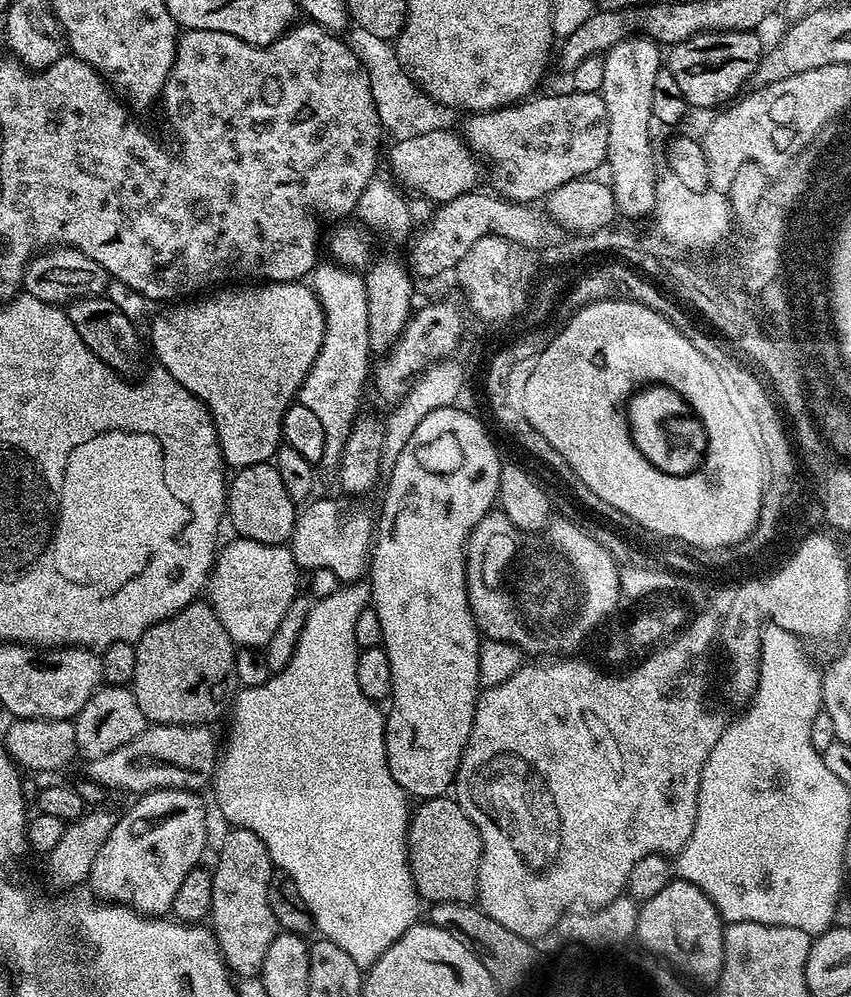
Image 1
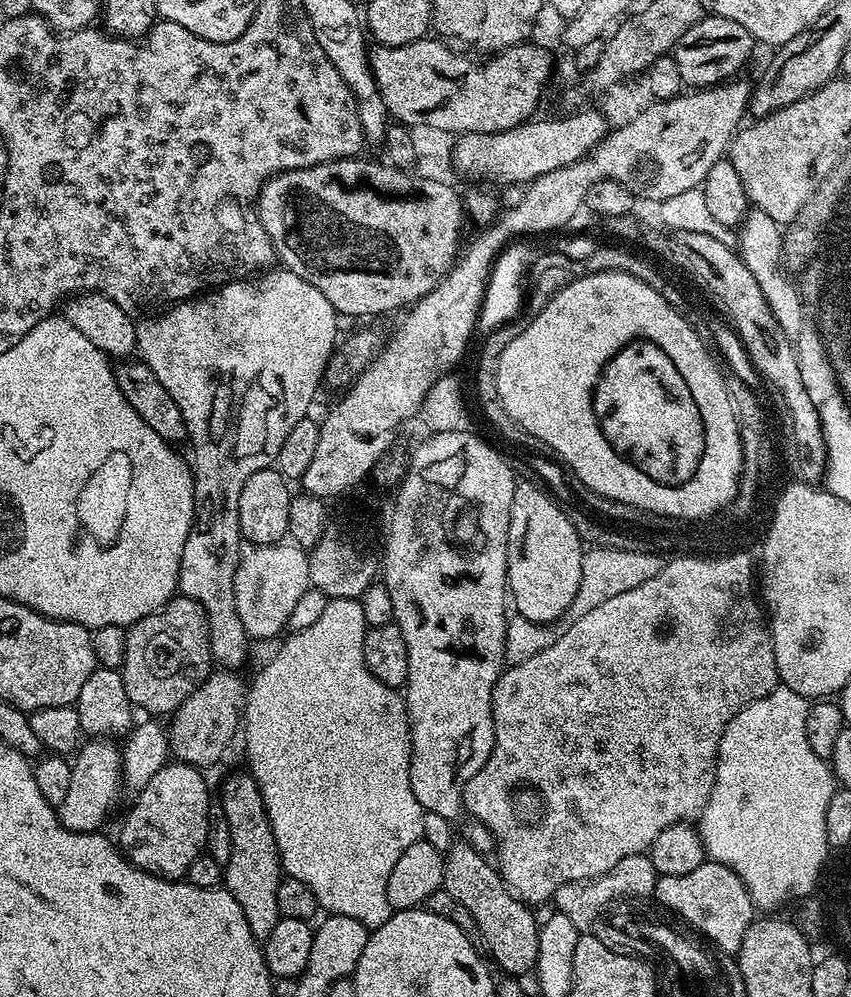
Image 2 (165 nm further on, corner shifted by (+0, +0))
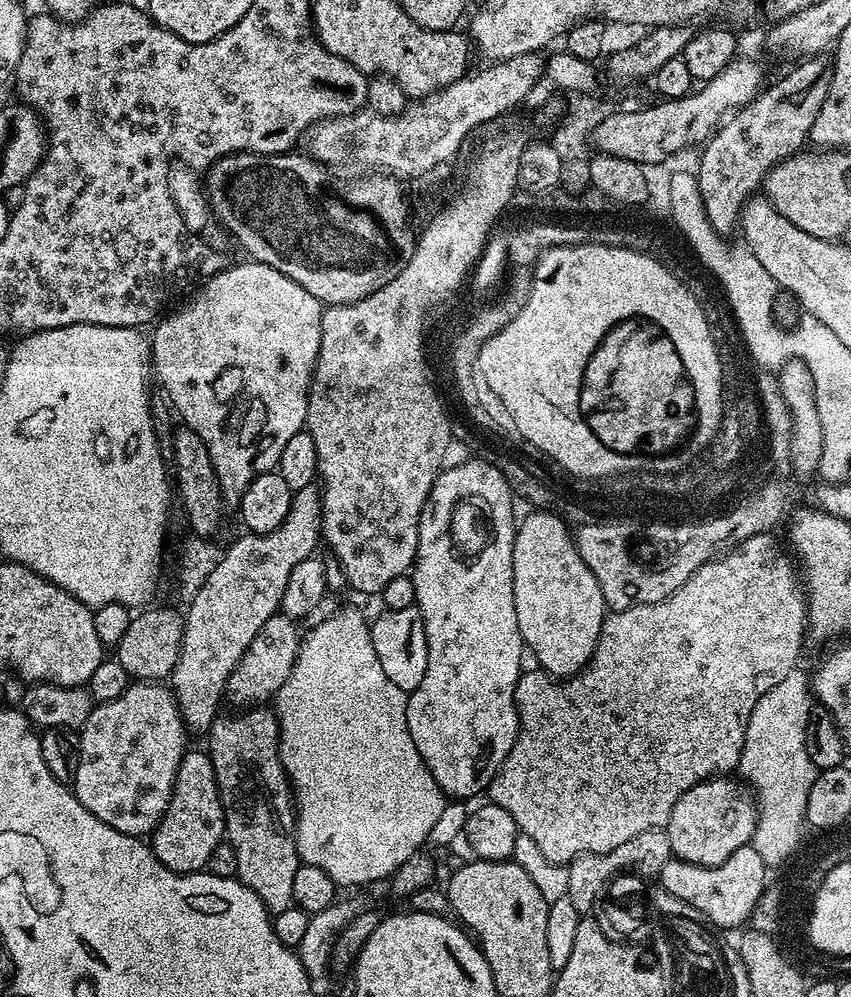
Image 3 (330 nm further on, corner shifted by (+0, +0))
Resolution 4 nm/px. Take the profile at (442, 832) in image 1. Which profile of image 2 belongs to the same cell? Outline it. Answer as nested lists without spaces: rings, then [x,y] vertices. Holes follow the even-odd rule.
[[[460,842],[446,852],[444,857],[443,887],[466,910],[470,910],[475,931],[484,935],[484,944],[488,947],[487,955],[492,955],[491,963],[512,978],[524,978],[536,967],[538,958],[538,934],[540,926],[535,922],[534,911],[523,900],[517,898],[500,877],[499,871],[487,864],[485,857],[471,848],[467,842]]]

